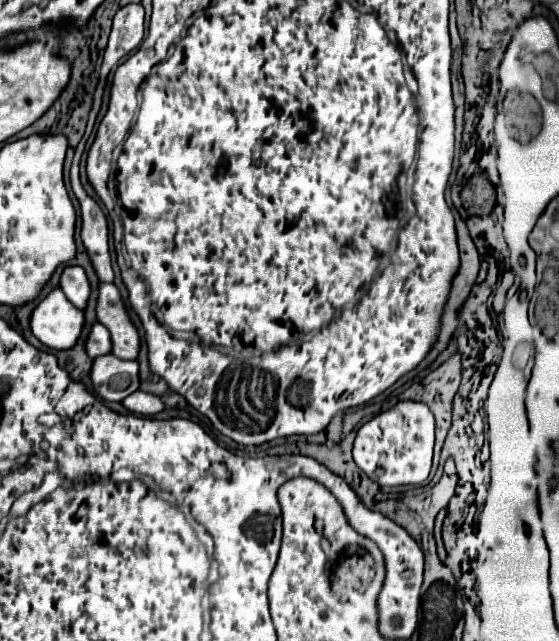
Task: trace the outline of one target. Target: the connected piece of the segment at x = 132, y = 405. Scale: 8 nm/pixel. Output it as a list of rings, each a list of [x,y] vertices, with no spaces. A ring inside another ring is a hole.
[[[136,391],[134,395],[126,397],[122,401],[122,405],[132,411],[132,413],[138,413],[138,415],[156,415],[164,409],[164,403],[158,395],[152,395],[152,393],[144,393],[144,391]]]

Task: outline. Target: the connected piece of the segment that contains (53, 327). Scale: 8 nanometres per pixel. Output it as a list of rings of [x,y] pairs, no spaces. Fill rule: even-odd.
[[[54,289],[34,309],[30,327],[46,347],[66,351],[72,349],[82,335],[84,311],[74,307],[60,289]]]

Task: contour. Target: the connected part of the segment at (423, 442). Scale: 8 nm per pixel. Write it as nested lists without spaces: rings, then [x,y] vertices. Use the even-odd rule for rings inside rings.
[[[400,401],[366,421],[354,441],[356,465],[380,485],[416,485],[426,481],[434,451],[434,415],[420,401]]]

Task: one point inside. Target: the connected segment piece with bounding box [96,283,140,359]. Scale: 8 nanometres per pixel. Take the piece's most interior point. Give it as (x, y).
(112, 313)

